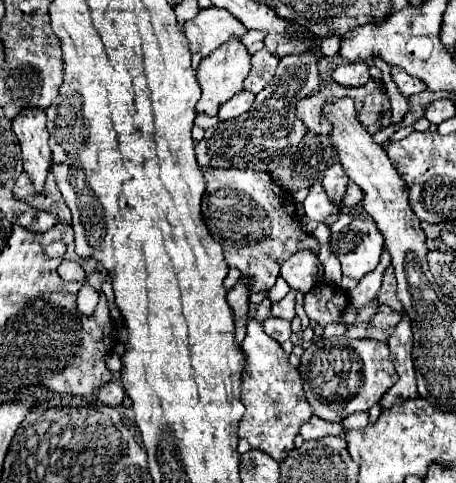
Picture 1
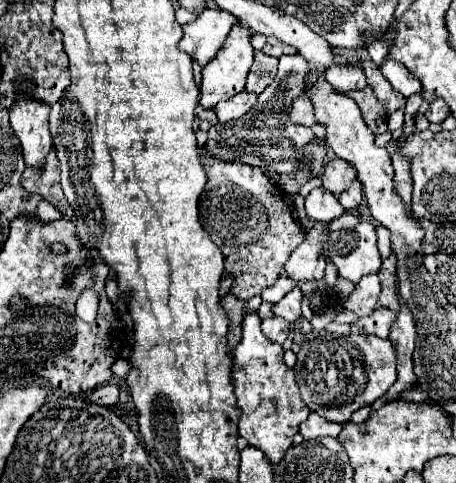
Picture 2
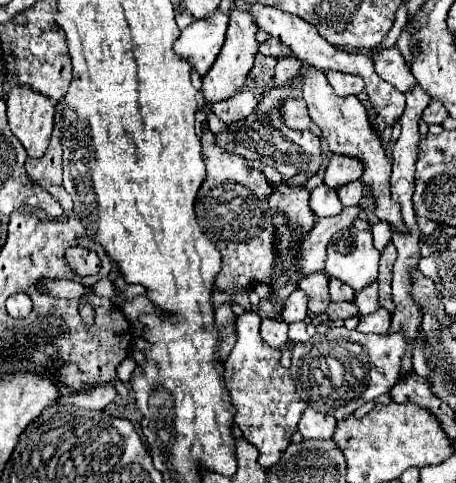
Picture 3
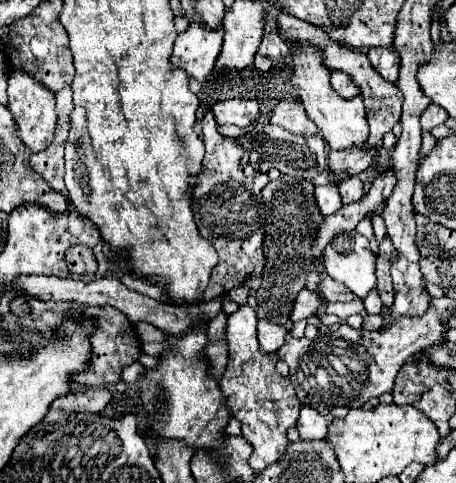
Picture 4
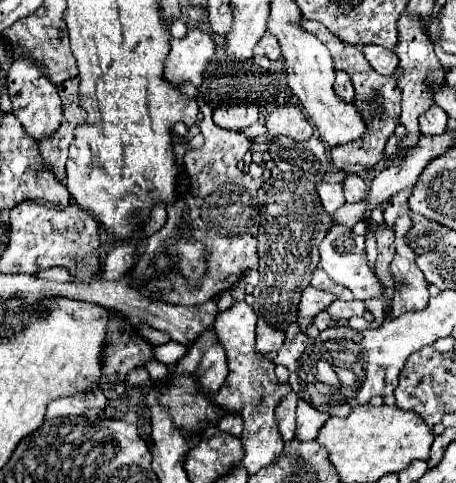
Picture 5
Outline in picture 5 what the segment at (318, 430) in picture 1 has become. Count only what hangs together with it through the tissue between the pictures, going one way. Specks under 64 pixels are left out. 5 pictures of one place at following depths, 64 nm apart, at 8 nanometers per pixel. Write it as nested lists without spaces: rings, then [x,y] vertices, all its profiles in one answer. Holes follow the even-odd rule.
[[[298,400],[296,416],[296,440],[314,440],[318,436],[320,424],[324,424],[330,418],[328,414],[320,414],[316,408],[308,406],[304,400]]]

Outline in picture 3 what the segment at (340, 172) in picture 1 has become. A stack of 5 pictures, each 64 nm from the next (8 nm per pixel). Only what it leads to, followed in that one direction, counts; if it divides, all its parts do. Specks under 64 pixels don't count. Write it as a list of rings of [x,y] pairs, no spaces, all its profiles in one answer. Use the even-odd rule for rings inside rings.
[[[332,154],[330,164],[326,168],[326,174],[324,174],[324,182],[328,186],[338,188],[338,186],[348,184],[352,180],[358,180],[362,170],[364,170],[364,166],[360,164],[360,160],[352,160],[352,156],[336,156],[336,154]]]

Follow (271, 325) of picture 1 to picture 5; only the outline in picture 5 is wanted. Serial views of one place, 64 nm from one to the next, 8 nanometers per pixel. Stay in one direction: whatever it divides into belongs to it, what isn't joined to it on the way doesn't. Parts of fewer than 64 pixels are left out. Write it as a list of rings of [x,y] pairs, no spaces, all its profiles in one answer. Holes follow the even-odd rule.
[[[258,320],[258,326],[256,326],[256,350],[258,352],[278,350],[282,342],[284,342],[284,332],[270,328],[264,320]]]

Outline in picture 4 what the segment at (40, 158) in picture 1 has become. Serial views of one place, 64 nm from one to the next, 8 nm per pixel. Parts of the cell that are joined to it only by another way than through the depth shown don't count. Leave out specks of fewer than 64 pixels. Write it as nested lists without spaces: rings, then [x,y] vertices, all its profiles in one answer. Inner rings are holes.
[[[14,68],[8,78],[8,110],[18,124],[18,136],[26,146],[32,148],[32,152],[44,150],[54,140],[58,124],[54,92],[50,88],[44,88],[44,84],[40,84],[40,80],[36,80],[32,74],[22,72],[22,68]]]

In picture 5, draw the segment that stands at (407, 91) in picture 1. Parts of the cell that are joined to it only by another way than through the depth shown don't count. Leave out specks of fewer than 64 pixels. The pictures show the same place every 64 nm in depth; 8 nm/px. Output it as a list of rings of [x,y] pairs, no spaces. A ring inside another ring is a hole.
[[[366,44],[362,48],[364,58],[370,62],[370,66],[378,72],[378,74],[392,74],[398,64],[396,64],[396,54],[388,52],[386,48],[376,48],[372,44]]]

